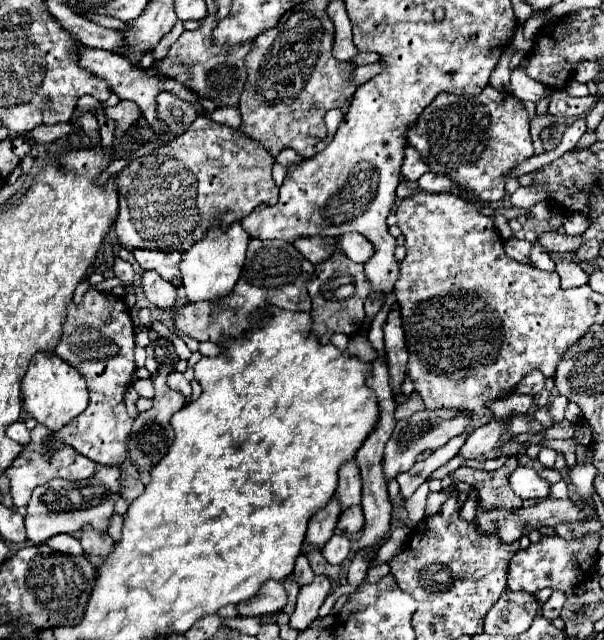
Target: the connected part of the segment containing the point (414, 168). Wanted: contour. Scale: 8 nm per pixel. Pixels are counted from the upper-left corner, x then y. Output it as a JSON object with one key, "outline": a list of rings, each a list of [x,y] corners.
{"outline":[[[408,146],[406,148],[406,156],[404,156],[404,164],[402,164],[402,176],[406,180],[418,180],[424,172],[428,172],[430,168],[426,166],[426,162],[422,160],[422,156],[412,148]]]}

